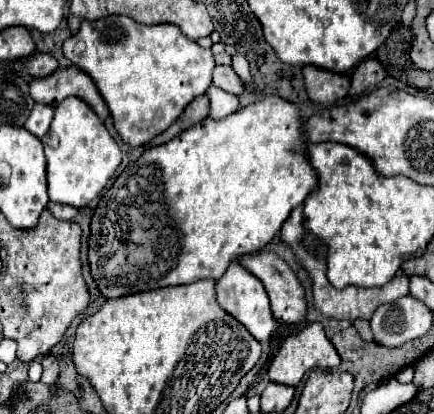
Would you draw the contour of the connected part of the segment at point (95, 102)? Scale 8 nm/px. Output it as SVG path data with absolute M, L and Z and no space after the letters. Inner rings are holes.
M75 65L57 67L49 77L33 79L29 83L29 93L35 99L35 103L45 103L51 107L57 107L65 97L73 95L83 99L101 119L107 119L109 115L109 109L101 93L97 91L93 79Z

